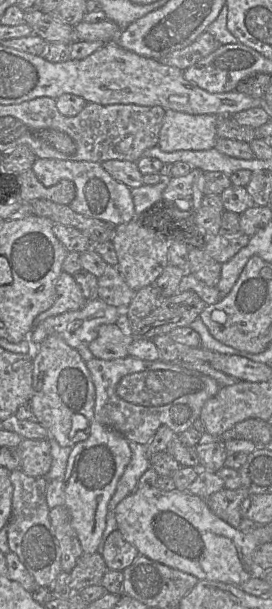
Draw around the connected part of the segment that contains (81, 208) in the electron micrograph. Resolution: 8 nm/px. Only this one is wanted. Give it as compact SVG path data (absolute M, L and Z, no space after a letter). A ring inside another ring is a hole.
M37 158L31 169L45 187L54 186L63 179L72 181L75 185L75 198L68 206L76 213L110 222L115 226L135 218L131 189L109 175L99 162Z

